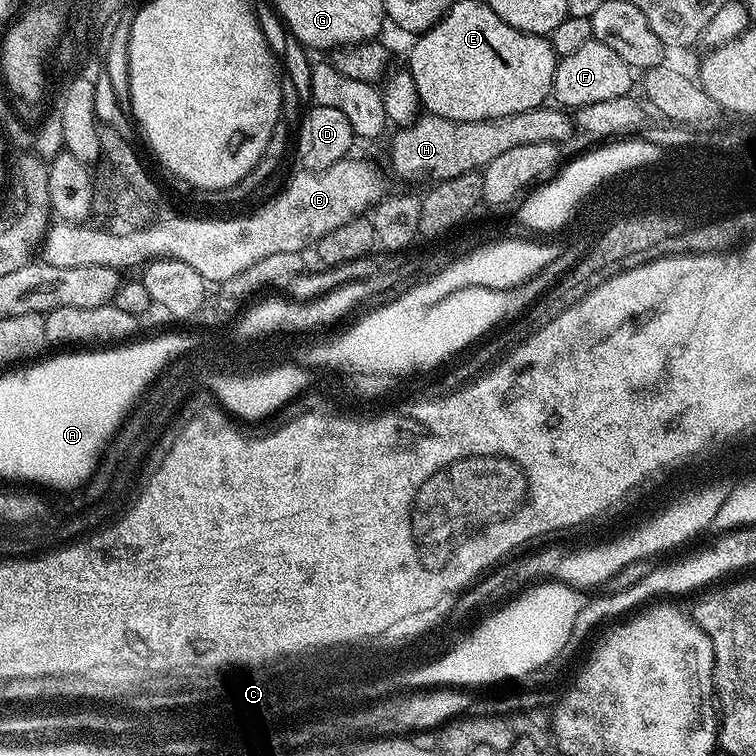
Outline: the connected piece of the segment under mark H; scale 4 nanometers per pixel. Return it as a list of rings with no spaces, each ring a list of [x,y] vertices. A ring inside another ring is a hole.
[[[559,106],[548,107],[478,122],[454,122],[441,116],[421,114],[414,123],[393,131],[392,172],[404,180],[420,180],[425,176],[428,182],[439,182],[483,170],[498,154],[506,154],[506,150],[514,150],[514,146],[530,146],[530,142],[563,145],[574,133],[573,117]]]

